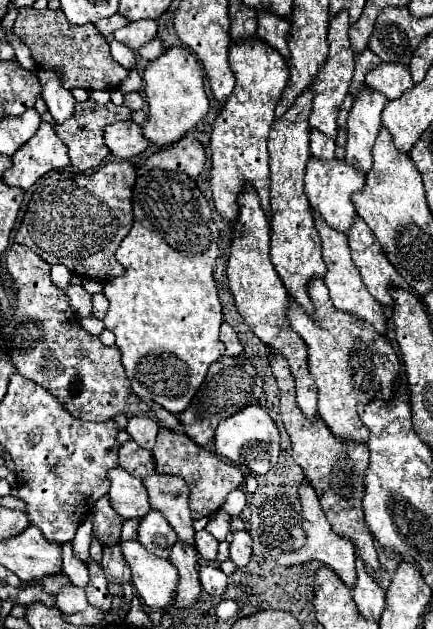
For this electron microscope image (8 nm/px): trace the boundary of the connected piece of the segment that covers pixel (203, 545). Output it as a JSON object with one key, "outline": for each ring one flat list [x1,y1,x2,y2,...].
{"outline":[[207,530,197,532,197,550,199,550,201,558,205,558,207,562,215,562,217,548,219,548,219,542,215,536,211,536]]}

